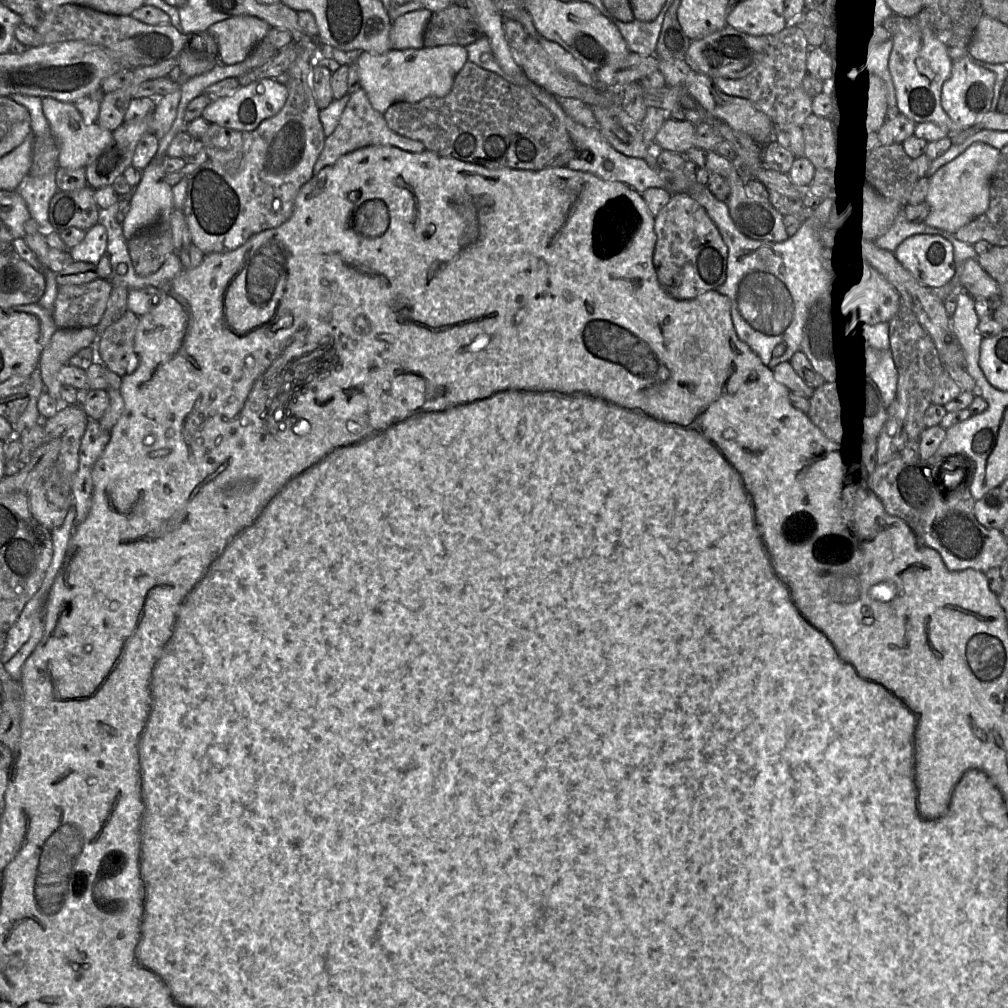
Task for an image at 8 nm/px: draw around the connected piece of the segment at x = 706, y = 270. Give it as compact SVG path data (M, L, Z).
M686 193L671 195L669 202L654 216L656 244L653 264L657 278L672 298L695 298L714 290L726 278L727 246L707 211Z

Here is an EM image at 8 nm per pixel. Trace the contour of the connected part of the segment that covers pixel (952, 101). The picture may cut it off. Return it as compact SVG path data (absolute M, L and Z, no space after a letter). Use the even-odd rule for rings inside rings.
M969 55L953 60L952 71L941 91L941 104L944 111L961 130L977 124L992 110L994 96L995 73L976 62Z

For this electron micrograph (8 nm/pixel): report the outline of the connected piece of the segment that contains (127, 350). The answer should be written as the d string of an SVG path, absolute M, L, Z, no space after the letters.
M127 310L97 341L97 360L121 378L136 367L134 338L140 317Z

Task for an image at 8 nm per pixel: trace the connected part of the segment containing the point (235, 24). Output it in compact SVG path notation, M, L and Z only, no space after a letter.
M231 16L212 24L207 32L217 43L219 62L231 65L243 62L270 28L254 16Z

